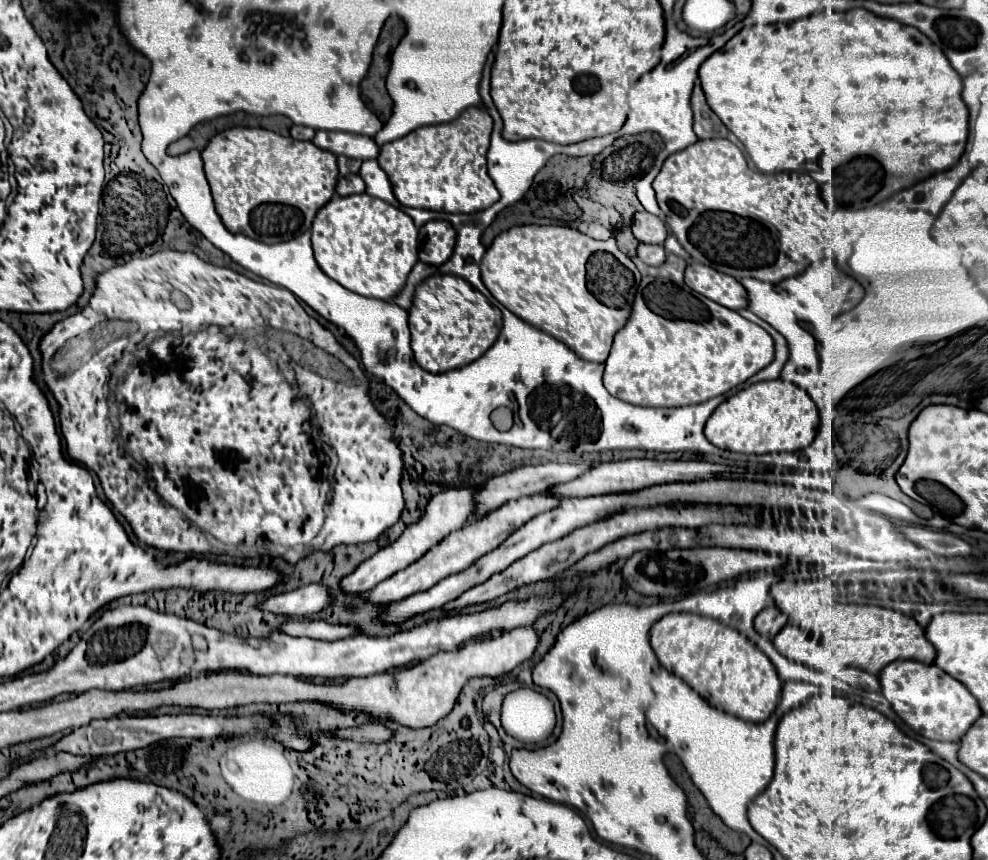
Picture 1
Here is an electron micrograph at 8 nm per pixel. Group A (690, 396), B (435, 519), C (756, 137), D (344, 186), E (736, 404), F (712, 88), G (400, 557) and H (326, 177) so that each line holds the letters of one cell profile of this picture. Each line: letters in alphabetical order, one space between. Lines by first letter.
A
B G
C F
D
E
H

